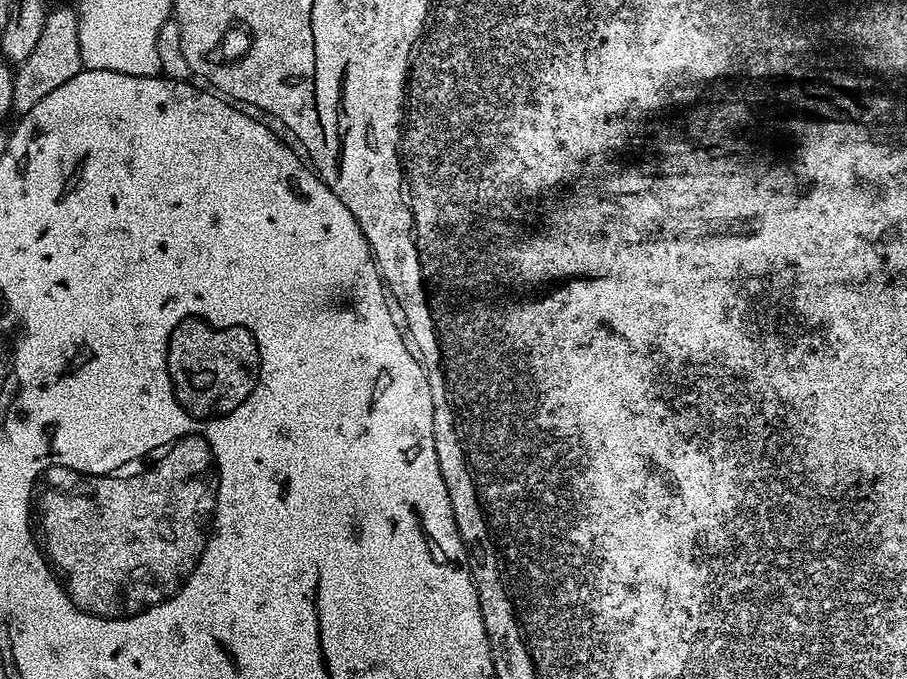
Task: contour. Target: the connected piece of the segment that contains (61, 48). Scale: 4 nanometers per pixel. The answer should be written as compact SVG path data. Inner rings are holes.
M53 7L46 18L46 26L42 30L42 38L34 45L34 50L26 62L18 65L14 72L14 96L12 98L12 112L17 117L25 116L46 94L58 90L58 86L70 82L74 74L84 68L82 50L78 44L78 14L75 7Z

